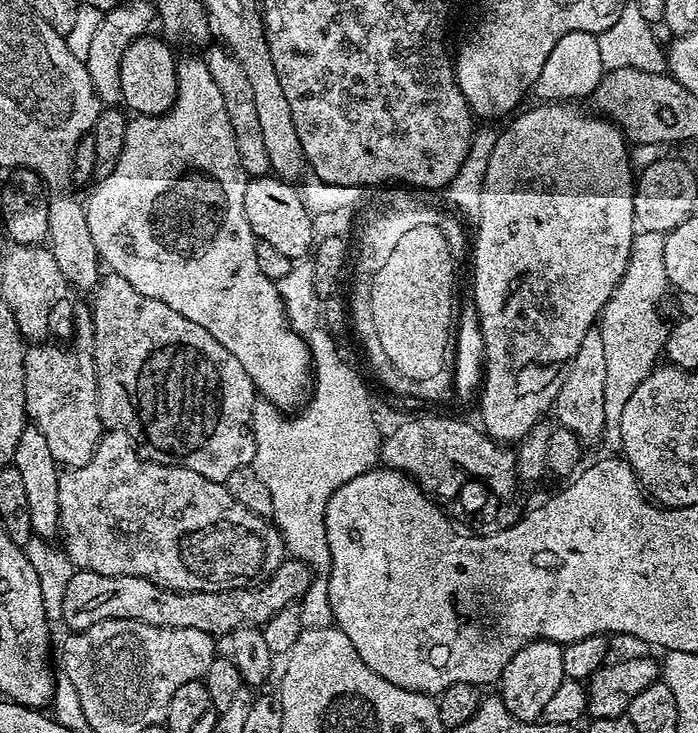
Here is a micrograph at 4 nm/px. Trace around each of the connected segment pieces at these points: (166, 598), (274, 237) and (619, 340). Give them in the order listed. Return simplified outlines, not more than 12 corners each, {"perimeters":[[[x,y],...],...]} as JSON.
{"perimeters":[[[286,558],[259,586],[172,592],[137,576],[73,571],[60,620],[107,620],[220,638],[263,626],[308,592]],[[272,174],[249,179],[256,239],[296,262],[313,247],[303,195]],[[637,231],[598,317],[606,346],[605,457],[630,395],[668,343],[665,233]]]}

